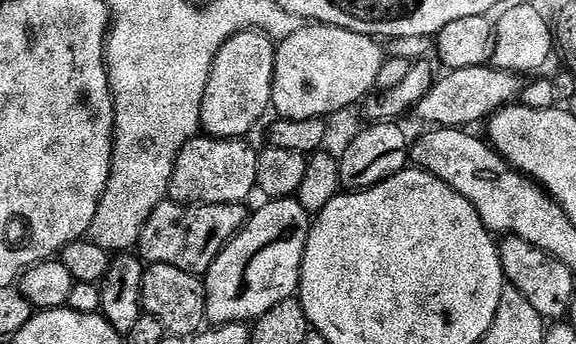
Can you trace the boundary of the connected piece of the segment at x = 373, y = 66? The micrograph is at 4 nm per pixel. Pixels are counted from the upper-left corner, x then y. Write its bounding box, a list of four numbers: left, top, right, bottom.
[273,23,383,119]

